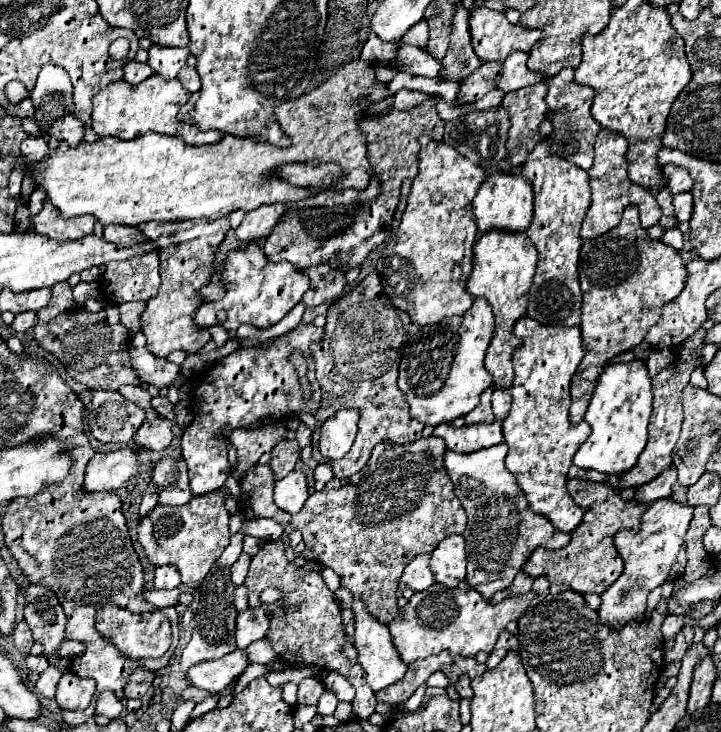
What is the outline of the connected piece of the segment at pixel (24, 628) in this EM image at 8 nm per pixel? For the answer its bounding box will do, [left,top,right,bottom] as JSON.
[13,622,33,654]

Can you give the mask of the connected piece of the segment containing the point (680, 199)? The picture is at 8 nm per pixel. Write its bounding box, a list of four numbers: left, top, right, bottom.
[673,192,693,222]

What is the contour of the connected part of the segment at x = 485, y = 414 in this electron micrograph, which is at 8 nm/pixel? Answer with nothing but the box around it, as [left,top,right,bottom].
[465,388,495,424]

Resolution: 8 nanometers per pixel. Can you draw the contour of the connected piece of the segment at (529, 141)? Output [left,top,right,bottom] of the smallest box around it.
[503,82,549,168]

